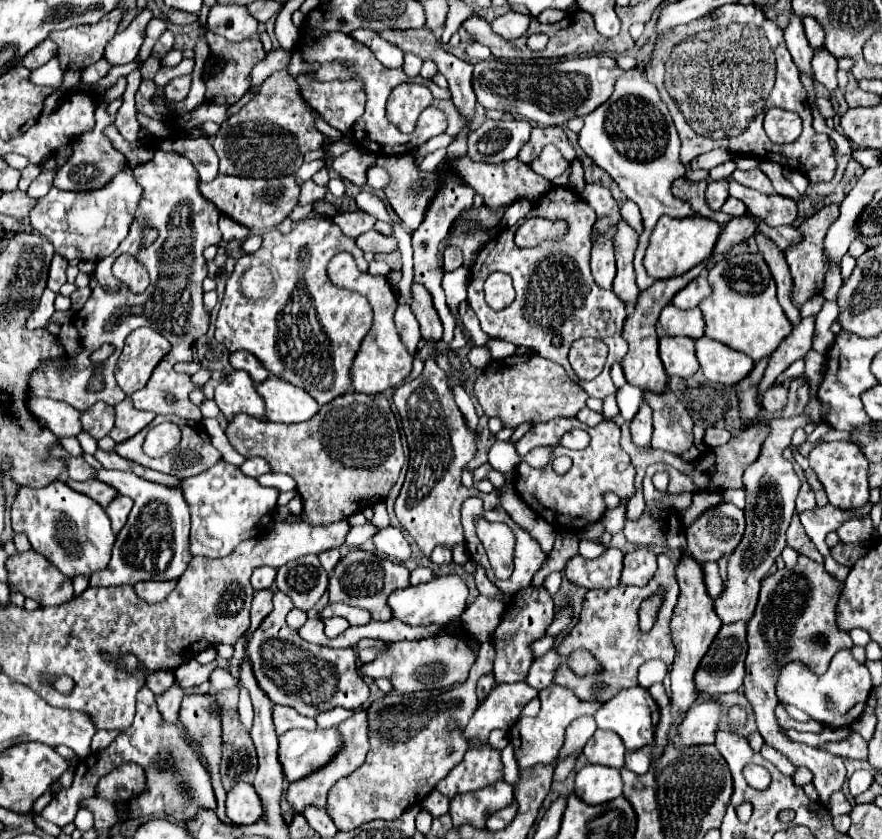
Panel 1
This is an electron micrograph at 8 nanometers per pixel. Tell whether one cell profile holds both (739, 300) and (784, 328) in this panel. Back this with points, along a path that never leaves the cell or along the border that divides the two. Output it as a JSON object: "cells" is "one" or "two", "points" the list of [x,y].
{"cells":"one","points":[[756,320],[785,324]]}

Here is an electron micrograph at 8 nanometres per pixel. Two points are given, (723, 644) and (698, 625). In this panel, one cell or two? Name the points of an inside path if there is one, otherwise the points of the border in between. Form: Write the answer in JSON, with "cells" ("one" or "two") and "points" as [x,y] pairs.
{"cells":"two","points":[[701,694],[695,684],[695,674],[723,624]]}

